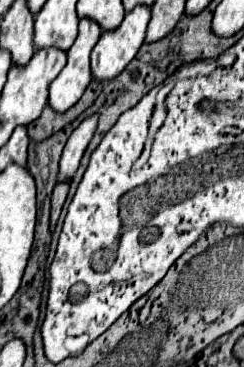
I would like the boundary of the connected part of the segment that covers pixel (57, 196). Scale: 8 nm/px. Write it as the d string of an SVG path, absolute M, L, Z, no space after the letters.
M57 183L55 185L55 191L51 195L51 229L55 227L57 219L59 219L59 213L61 213L61 207L67 199L67 193L69 193L69 185L67 183Z

